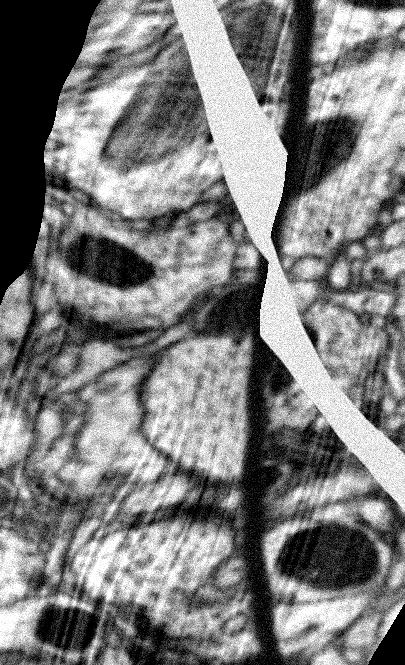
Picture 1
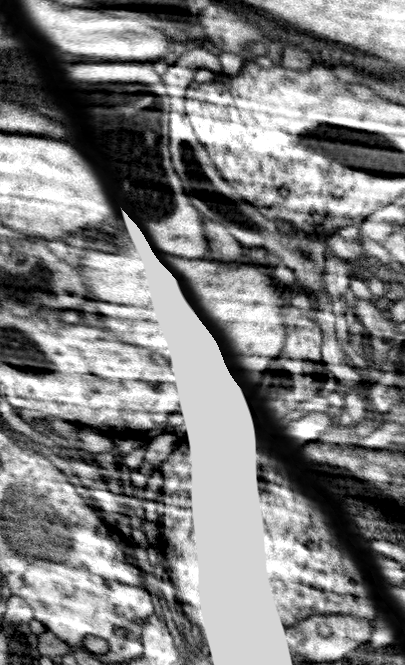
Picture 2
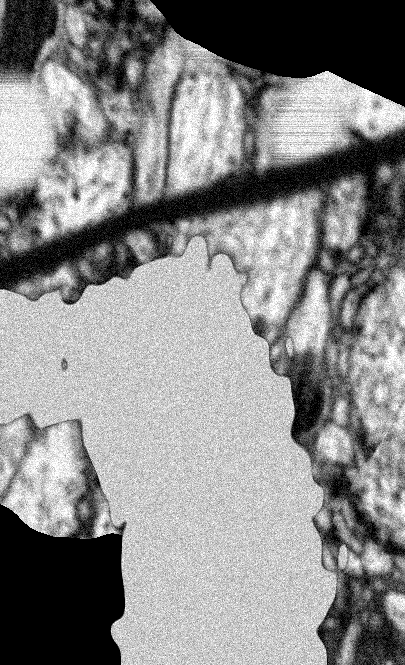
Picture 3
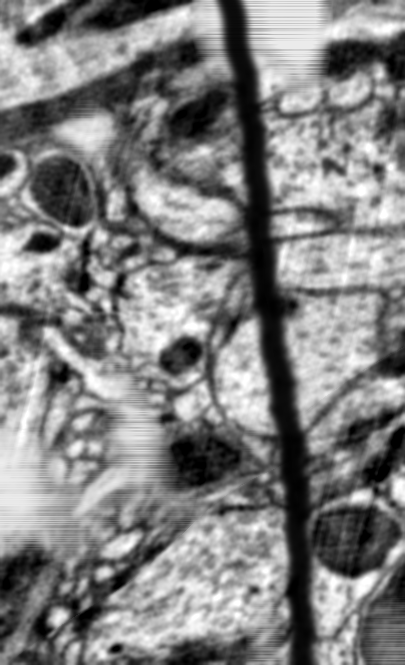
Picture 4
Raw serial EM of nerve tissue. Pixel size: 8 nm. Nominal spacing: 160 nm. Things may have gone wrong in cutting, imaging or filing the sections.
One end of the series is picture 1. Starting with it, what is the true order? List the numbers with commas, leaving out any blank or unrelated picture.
1, 2, 3, 4

